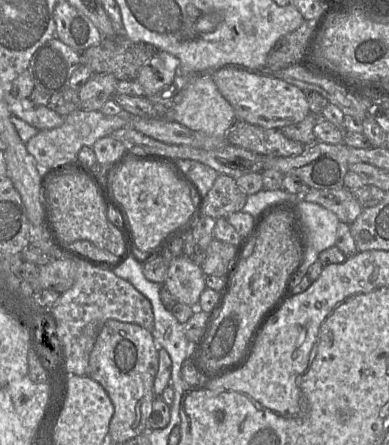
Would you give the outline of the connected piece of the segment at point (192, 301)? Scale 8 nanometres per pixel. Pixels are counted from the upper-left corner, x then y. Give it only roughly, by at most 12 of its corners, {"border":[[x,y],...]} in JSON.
{"border":[[182,254],[162,285],[177,302],[197,307],[206,288],[199,265]]}

